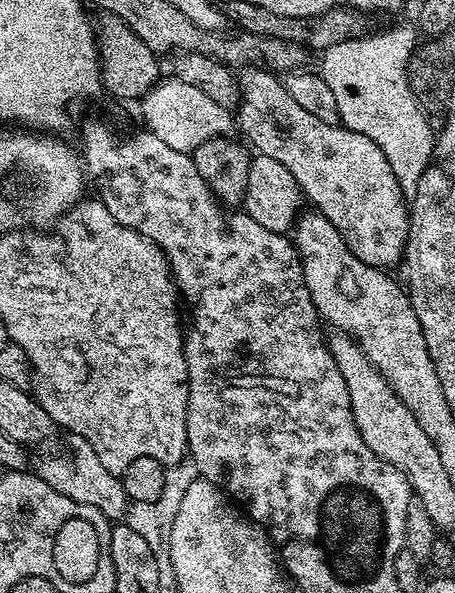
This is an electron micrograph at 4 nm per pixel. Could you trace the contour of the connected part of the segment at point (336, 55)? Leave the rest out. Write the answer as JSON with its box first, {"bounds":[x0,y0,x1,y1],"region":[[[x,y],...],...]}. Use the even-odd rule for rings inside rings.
{"bounds":[319,27,435,193],"region":[[[389,27],[374,35],[366,33],[357,39],[339,41],[339,45],[331,45],[320,56],[319,68],[321,79],[327,81],[335,97],[335,105],[339,105],[340,126],[369,137],[383,149],[401,182],[401,190],[406,193],[416,191],[419,177],[433,157],[435,142],[434,128],[422,113],[409,84],[409,59],[419,39],[418,32],[410,27]]]}

